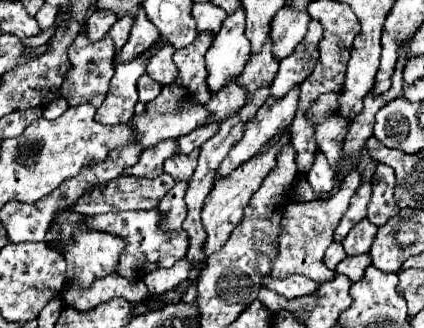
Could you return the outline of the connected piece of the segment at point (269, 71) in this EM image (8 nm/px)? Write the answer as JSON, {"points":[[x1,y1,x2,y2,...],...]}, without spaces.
{"points":[[271,36,265,40,265,44,261,46,261,50,257,54,251,54,243,74,239,76,243,80,243,86,253,92,255,88,259,88,261,84,271,84,271,80,275,78,275,72,279,68,279,62,273,56,273,40]]}

